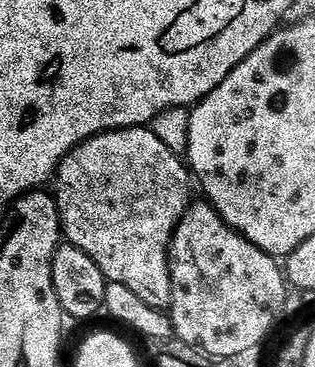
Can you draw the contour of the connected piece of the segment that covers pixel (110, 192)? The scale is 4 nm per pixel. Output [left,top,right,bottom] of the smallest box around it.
[57,126,192,312]

